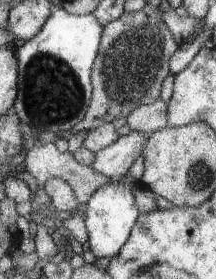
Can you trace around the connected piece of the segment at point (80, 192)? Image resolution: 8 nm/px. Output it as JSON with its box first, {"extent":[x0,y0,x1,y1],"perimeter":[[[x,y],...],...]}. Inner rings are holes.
{"extent":[23,134,124,205],"perimeter":[[[24,134],[23,137],[25,137],[25,143],[23,143],[23,149],[25,149],[24,170],[29,171],[35,179],[38,179],[40,187],[41,184],[44,184],[49,178],[61,178],[65,180],[74,191],[79,204],[85,205],[89,201],[89,198],[96,192],[96,189],[99,189],[99,186],[108,184],[112,181],[121,182],[124,179],[124,177],[107,177],[95,171],[93,166],[79,163],[70,152],[61,153],[61,151],[57,150],[54,143],[50,142],[42,145],[33,141],[28,134]]]}

